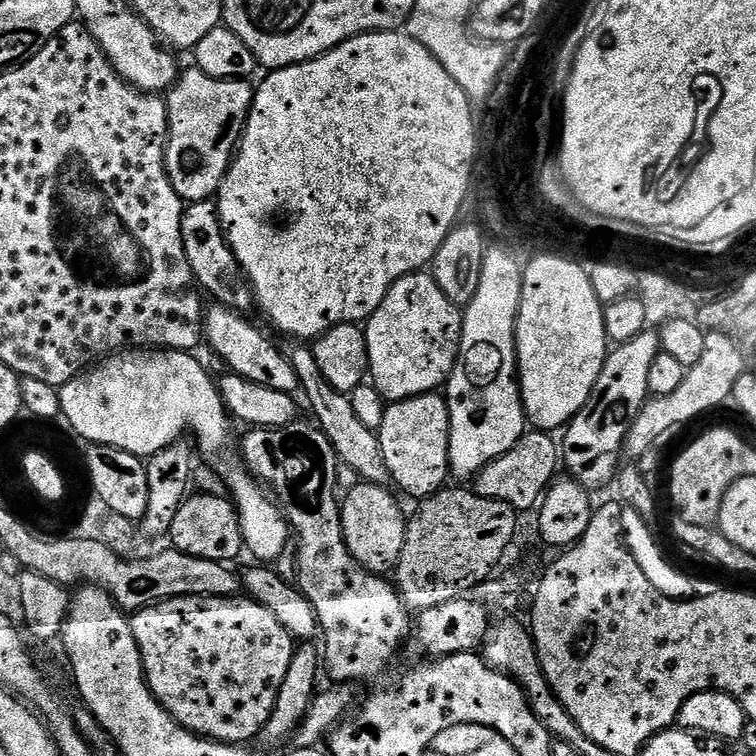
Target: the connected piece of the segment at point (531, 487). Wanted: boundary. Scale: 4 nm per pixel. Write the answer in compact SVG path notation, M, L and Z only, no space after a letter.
M528 430L519 442L506 454L494 458L474 477L474 490L482 498L494 498L498 502L506 502L517 510L535 509L550 485L557 479L556 467L562 464L562 452L552 441L553 437L543 430Z

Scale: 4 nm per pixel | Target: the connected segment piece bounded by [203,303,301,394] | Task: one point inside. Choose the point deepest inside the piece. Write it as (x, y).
(245, 352)

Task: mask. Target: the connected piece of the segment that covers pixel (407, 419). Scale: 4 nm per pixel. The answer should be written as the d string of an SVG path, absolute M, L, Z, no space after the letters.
M439 391L391 401L385 407L378 435L392 484L400 487L406 495L413 496L413 501L433 496L449 483L450 410L447 399Z

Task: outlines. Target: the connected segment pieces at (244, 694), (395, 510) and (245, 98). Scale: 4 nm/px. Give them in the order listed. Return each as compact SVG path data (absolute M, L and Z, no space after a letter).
M180 596L177 600L161 600L158 604L152 604L148 608L141 608L139 612L131 617L132 629L134 630L134 642L138 644L144 677L158 702L164 709L181 724L186 730L193 732L205 740L218 740L222 744L247 745L248 740L255 741L260 731L266 726L270 718L270 710L274 710L274 701L278 699L278 689L286 678L286 670L290 670L290 658L294 651L294 641L290 633L262 606L251 598L210 598L209 596Z
M357 483L357 488L348 492L348 497L343 497L340 510L340 521L344 527L344 541L353 558L363 568L377 574L388 574L395 569L402 554L402 542L406 527L406 512L400 509L400 504L388 493L387 487Z
M195 66L179 73L174 87L167 93L168 101L168 149L164 151L164 161L174 190L185 202L212 200L220 191L220 183L228 173L232 158L238 151L240 137L252 109L254 88L248 80L219 80L210 78Z

